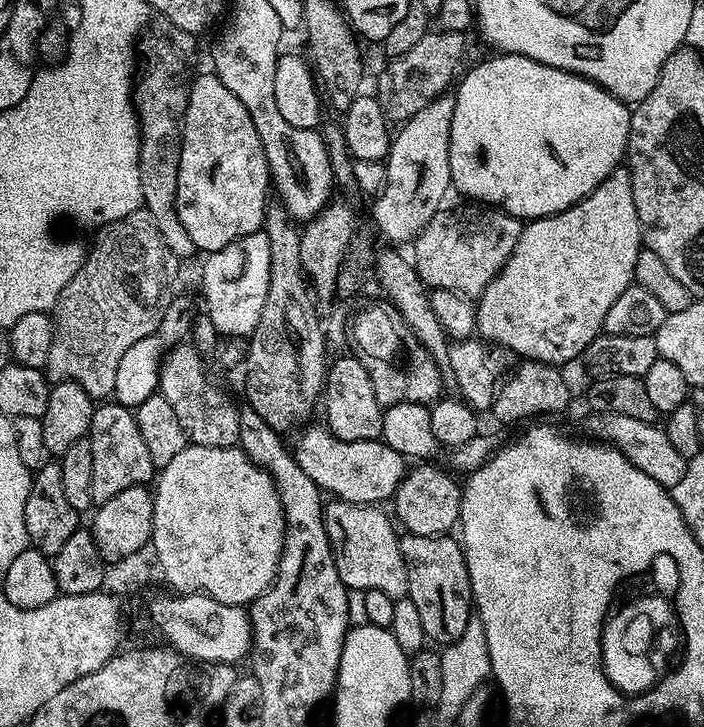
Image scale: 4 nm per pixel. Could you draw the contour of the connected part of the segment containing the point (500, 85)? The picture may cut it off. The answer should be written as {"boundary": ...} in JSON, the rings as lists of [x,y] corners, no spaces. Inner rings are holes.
{"boundary":[[[492,54],[489,60],[484,60],[481,64],[476,64],[472,69],[470,68],[459,77],[454,88],[454,99],[452,101],[454,118],[452,119],[452,133],[450,134],[450,170],[452,171],[452,188],[464,195],[461,197],[472,202],[498,206],[504,212],[510,213],[511,216],[519,216],[521,221],[527,222],[536,220],[540,216],[553,216],[570,206],[574,206],[579,200],[589,196],[612,171],[621,167],[628,150],[632,114],[629,105],[622,103],[618,98],[614,98],[605,88],[598,86],[593,80],[587,80],[584,76],[577,76],[574,72],[564,72],[554,66],[546,66],[542,62],[531,60],[525,56],[513,56],[511,54]]]}

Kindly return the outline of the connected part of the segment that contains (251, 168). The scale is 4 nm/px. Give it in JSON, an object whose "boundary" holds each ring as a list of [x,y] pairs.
{"boundary":[[[215,74],[200,76],[191,81],[188,90],[188,105],[180,138],[180,169],[176,183],[176,209],[190,242],[201,253],[222,250],[230,242],[246,234],[254,234],[264,227],[264,209],[270,203],[270,173],[262,140],[254,122],[242,104],[222,84]]]}

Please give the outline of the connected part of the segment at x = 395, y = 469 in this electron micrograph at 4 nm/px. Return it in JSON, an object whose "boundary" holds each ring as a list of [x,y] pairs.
{"boundary":[[[305,427],[294,446],[295,460],[308,478],[325,493],[348,504],[379,505],[387,498],[395,497],[396,488],[406,475],[405,457],[394,451],[382,439],[346,442],[329,432],[327,427]]]}

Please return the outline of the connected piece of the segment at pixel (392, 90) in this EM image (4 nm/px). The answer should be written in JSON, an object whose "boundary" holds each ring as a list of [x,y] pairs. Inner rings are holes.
{"boundary":[[[430,30],[424,35],[422,42],[417,42],[411,50],[406,50],[406,54],[387,61],[388,65],[381,70],[380,77],[376,80],[374,92],[389,121],[409,120],[411,116],[418,114],[418,110],[422,110],[422,106],[434,102],[434,98],[445,95],[453,87],[454,81],[465,67],[464,51],[468,48],[468,38],[462,32]]]}

